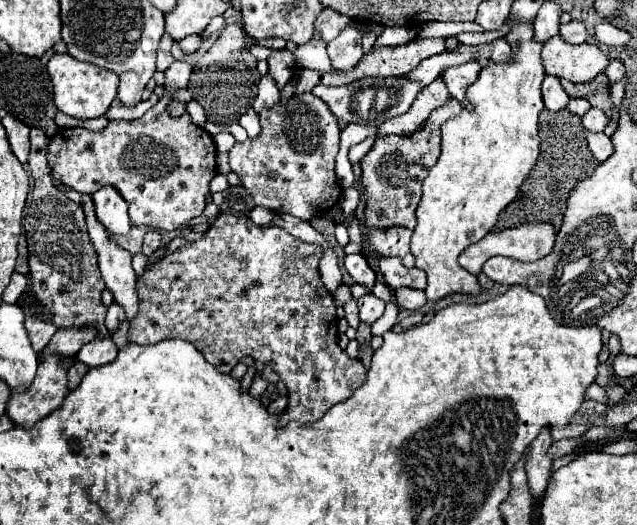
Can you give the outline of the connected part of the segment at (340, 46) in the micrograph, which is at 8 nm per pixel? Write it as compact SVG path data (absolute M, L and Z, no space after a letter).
M345 27L337 39L327 43L327 53L337 71L351 71L365 55L357 27Z

